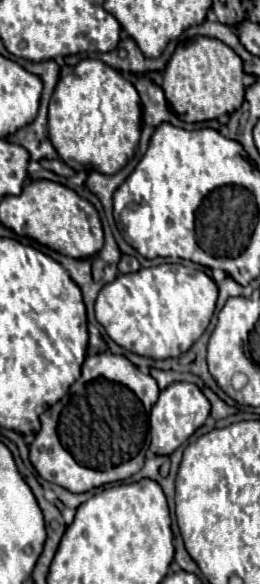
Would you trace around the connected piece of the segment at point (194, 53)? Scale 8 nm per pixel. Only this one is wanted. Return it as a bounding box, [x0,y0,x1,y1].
[162,37,244,123]

